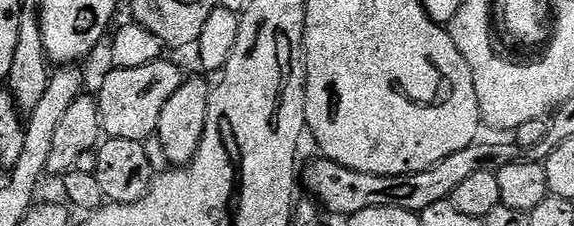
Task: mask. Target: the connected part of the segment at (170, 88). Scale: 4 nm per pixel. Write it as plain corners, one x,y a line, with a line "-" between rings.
166,59
128,70
111,68
109,72
96,92
102,132
107,138
132,139
144,143
157,134
160,111
164,111
164,103
168,103
168,99
172,99
172,95
176,95
182,86
184,73

